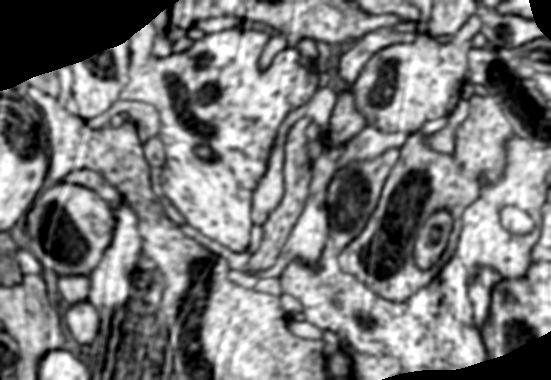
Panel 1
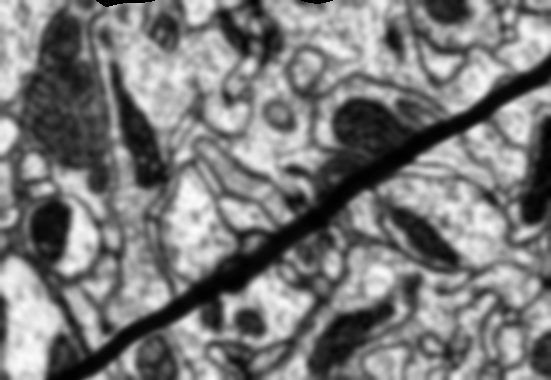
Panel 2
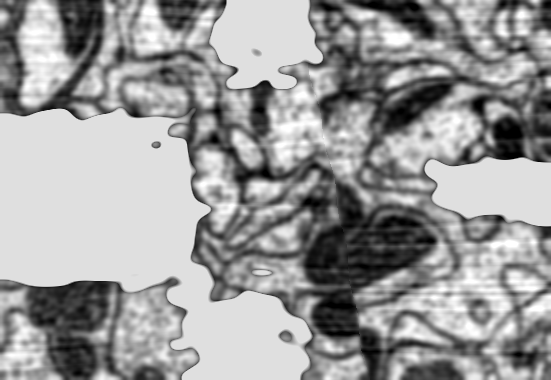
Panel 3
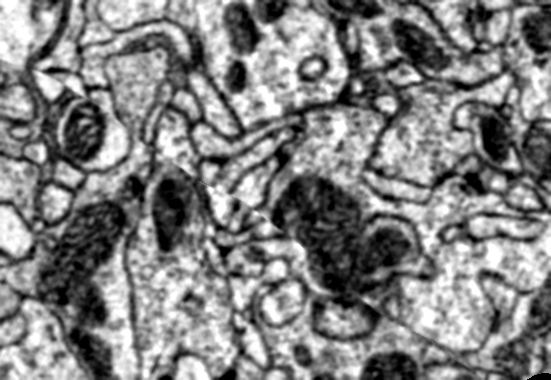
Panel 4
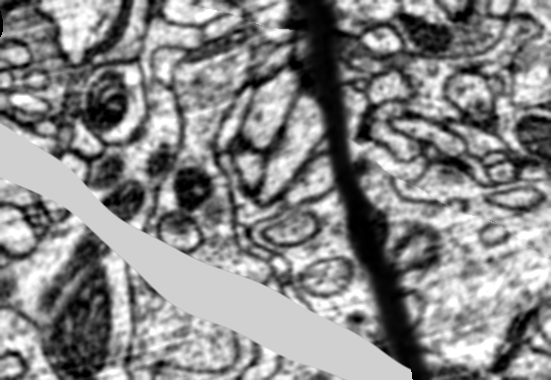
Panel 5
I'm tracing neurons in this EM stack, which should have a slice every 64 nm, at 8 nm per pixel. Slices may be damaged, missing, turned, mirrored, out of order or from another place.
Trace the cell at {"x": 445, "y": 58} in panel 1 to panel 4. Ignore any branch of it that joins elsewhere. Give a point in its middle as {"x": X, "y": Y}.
{"x": 421, "y": 145}

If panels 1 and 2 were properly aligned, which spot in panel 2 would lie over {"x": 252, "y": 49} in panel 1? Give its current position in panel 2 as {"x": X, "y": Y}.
{"x": 289, "y": 297}

